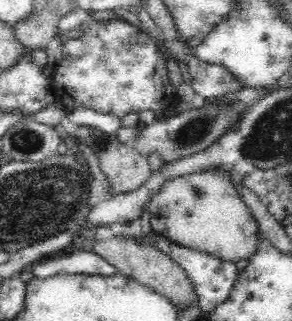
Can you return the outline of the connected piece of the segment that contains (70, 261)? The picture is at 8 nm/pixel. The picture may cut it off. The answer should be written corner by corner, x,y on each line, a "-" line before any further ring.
75,250
71,255
63,255
57,259
47,259
43,263
33,265
31,272
35,278
43,278
59,273
90,274
113,276
119,274
113,265
99,257
94,251

